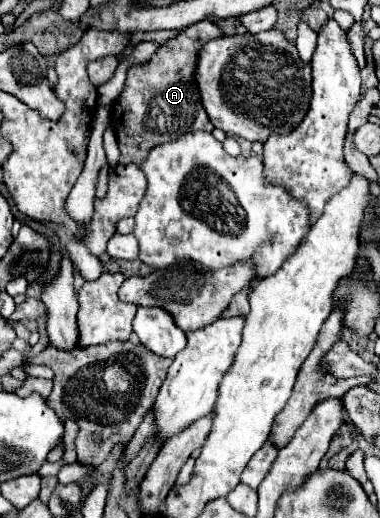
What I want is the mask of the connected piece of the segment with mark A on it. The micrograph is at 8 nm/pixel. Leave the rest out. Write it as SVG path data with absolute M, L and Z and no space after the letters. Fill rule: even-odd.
M197 22L163 44L149 62L135 64L127 70L127 80L121 96L115 102L115 112L111 108L111 128L115 130L121 150L119 164L139 166L147 158L147 152L163 142L173 142L175 138L193 130L213 130L207 112L199 102L193 70L195 52L199 46L219 36L223 36L223 32L213 22Z

